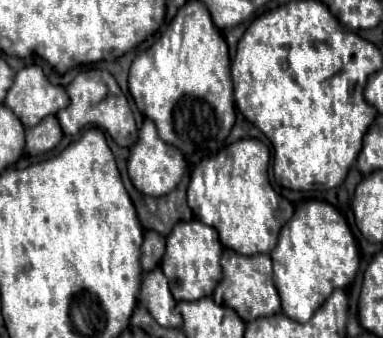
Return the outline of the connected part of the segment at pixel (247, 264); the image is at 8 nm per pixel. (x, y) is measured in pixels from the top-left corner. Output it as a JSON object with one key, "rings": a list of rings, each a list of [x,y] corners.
{"rings":[[[223,249],[221,257],[223,281],[215,288],[212,298],[215,303],[235,309],[243,321],[255,321],[255,317],[267,317],[281,311],[279,293],[273,285],[273,267],[269,255],[239,255],[233,249]]]}

